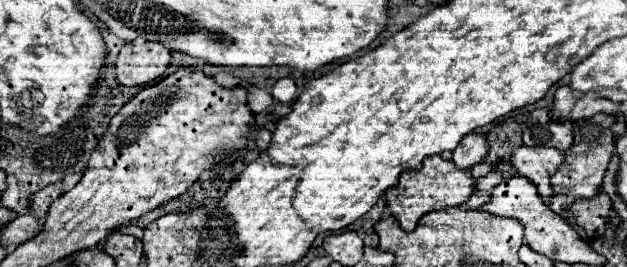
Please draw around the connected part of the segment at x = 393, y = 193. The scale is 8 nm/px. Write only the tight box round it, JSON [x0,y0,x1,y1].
[386,155,476,233]

